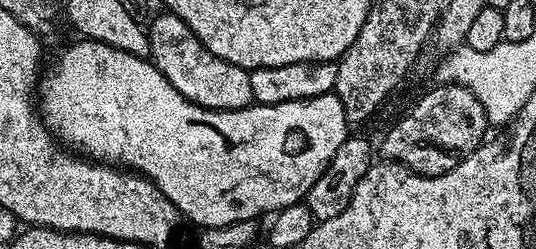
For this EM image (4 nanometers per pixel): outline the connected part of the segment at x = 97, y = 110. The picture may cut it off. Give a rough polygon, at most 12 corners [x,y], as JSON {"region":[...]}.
{"region":[[81,38],[38,87],[73,152],[197,228],[301,202],[349,142],[334,93],[211,111]]}

